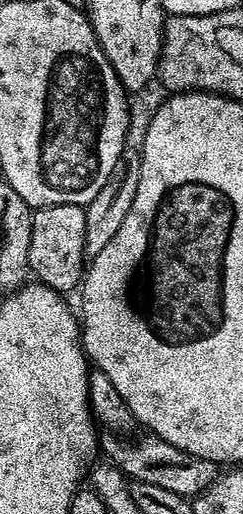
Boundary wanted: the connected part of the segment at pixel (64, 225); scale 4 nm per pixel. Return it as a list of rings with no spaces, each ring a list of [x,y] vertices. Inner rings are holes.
[[[73,204],[38,207],[31,215],[31,235],[29,236],[29,256],[27,265],[44,286],[52,286],[60,292],[68,292],[80,285],[85,273],[85,209]]]

